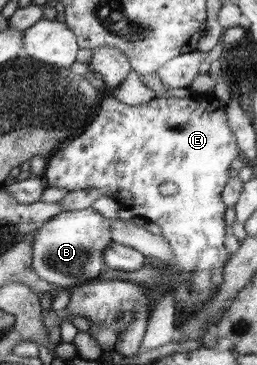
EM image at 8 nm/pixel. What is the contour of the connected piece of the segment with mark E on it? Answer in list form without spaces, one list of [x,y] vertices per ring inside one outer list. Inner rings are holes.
[[[193,91],[194,94],[190,98],[157,98],[151,99],[146,103],[139,106],[131,106],[121,102],[112,95],[104,96],[101,100],[100,109],[97,111],[95,118],[92,120],[91,125],[84,130],[82,135],[78,135],[71,139],[71,141],[65,142],[59,150],[57,150],[50,158],[46,159],[46,167],[42,173],[43,178],[47,183],[47,187],[62,187],[62,189],[68,189],[68,191],[81,190],[96,188],[99,189],[103,195],[112,197],[118,201],[122,207],[128,207],[131,209],[136,217],[140,216],[142,219],[146,219],[149,222],[156,223],[162,233],[160,235],[164,236],[168,243],[171,245],[171,250],[173,251],[173,257],[167,261],[166,264],[162,262],[158,263],[158,269],[162,270],[163,276],[160,280],[154,280],[149,282],[147,288],[149,289],[149,305],[150,309],[156,307],[157,303],[164,297],[167,291],[170,291],[173,300],[175,301],[176,313],[179,320],[186,319],[191,313],[201,310],[204,302],[215,292],[218,286],[214,286],[210,278],[215,273],[221,273],[223,267],[225,266],[226,259],[226,245],[224,245],[224,235],[226,235],[226,221],[224,221],[224,213],[226,213],[226,206],[223,202],[222,191],[224,186],[227,185],[228,178],[230,177],[230,163],[236,158],[238,158],[238,145],[236,145],[236,139],[228,127],[228,121],[226,121],[226,113],[224,113],[224,106],[222,102],[217,98],[208,98],[204,96],[204,93],[198,93]],[[172,181],[178,185],[178,192],[174,196],[162,196],[160,194],[161,183],[168,183]],[[172,274],[180,274],[179,279],[171,279],[169,276]]]

